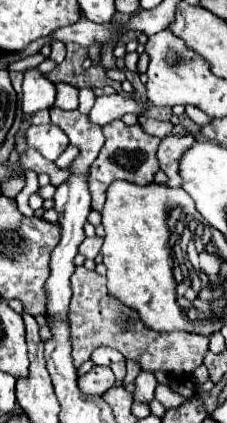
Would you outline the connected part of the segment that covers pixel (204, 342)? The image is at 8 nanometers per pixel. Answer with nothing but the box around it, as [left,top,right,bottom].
[69,265,209,381]

